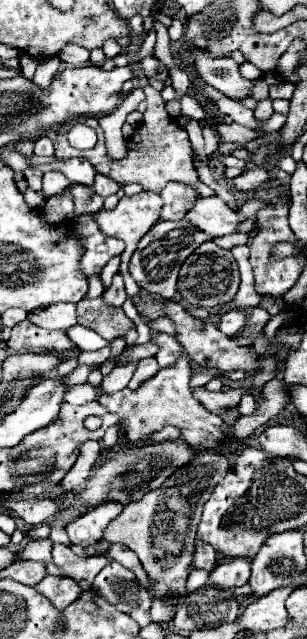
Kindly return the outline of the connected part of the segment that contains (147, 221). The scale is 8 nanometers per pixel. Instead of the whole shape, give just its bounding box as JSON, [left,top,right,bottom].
[92,191,162,345]

